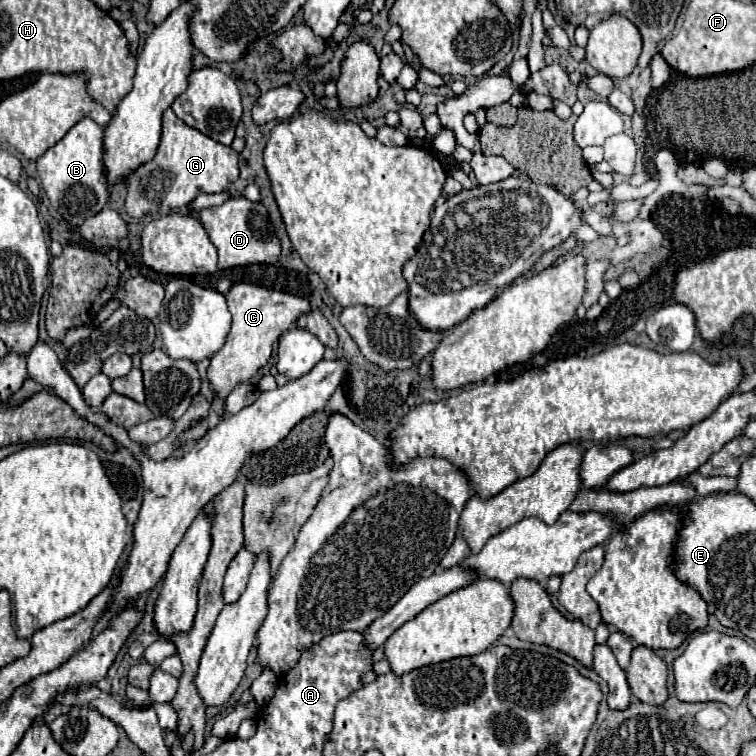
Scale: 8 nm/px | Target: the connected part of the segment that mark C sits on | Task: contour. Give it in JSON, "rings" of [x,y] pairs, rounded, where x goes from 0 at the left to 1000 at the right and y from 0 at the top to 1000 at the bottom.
{"rings":[[[331,374],[310,377],[299,390],[299,398],[307,414],[307,435],[299,446],[296,459],[278,475],[275,485],[275,501],[280,507],[280,515],[294,525],[299,525],[302,517],[312,512],[312,507],[328,507],[333,496],[354,480],[368,446],[376,443],[397,417],[413,409],[413,403],[399,393]]]}

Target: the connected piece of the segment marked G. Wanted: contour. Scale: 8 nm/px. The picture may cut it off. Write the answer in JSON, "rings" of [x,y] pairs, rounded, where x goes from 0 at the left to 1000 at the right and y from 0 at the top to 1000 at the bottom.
{"rings":[[[220,144],[214,157],[214,184],[206,205],[167,234],[167,282],[180,290],[198,282],[220,284],[249,271],[265,255],[299,253],[312,237],[315,202],[307,194],[278,184],[262,171],[249,168],[230,152],[228,144]]]}

